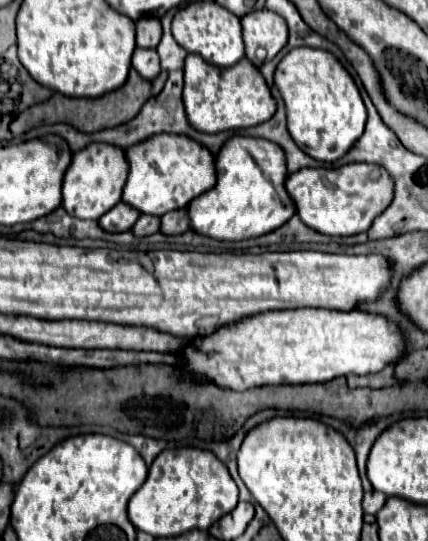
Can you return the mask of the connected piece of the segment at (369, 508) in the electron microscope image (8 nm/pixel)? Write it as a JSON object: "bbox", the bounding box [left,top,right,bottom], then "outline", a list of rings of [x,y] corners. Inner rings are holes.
{"bbox":[364,492,386,514],"outline":[[[380,492],[364,494],[364,512],[366,514],[378,514],[384,504],[386,504],[386,496],[380,496]]]}

